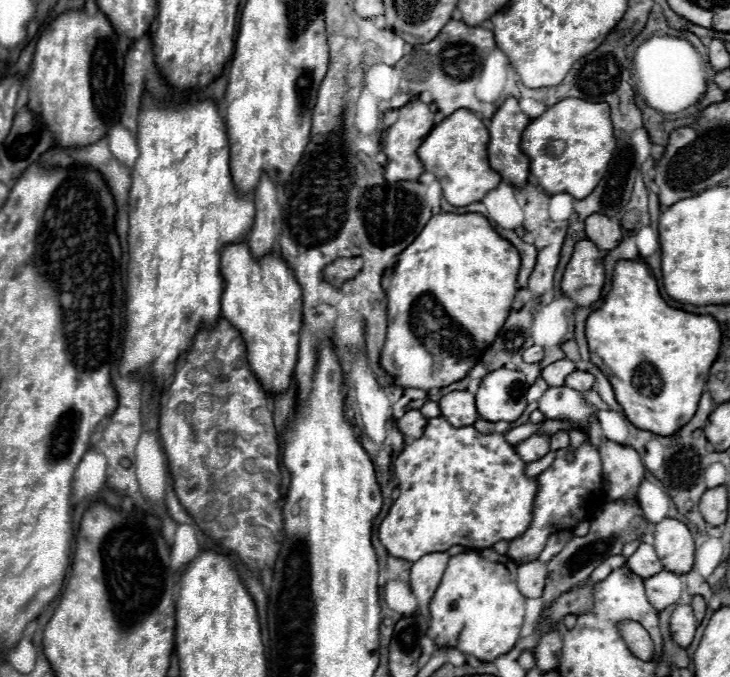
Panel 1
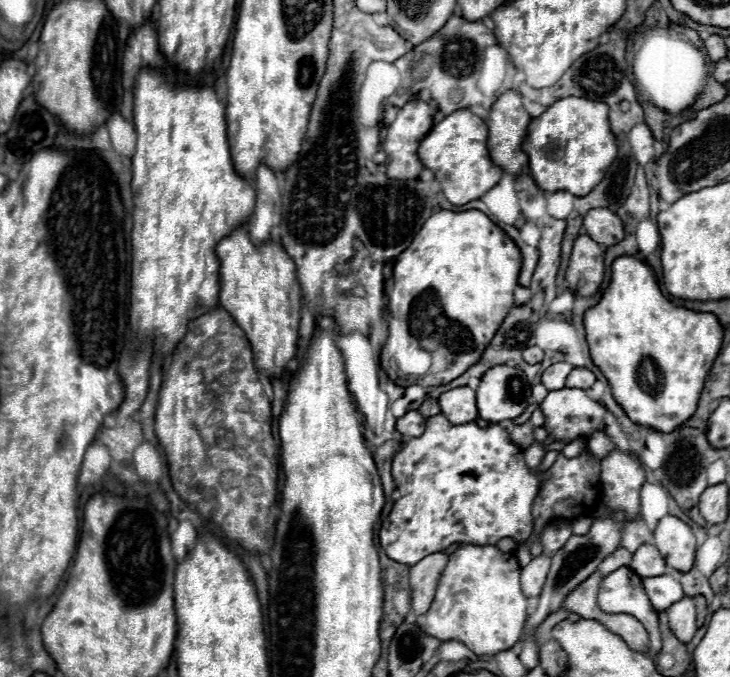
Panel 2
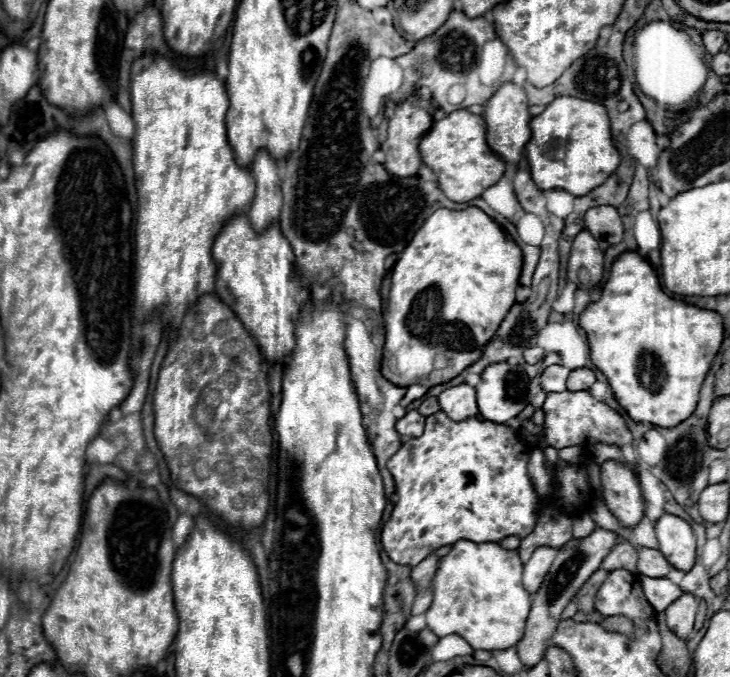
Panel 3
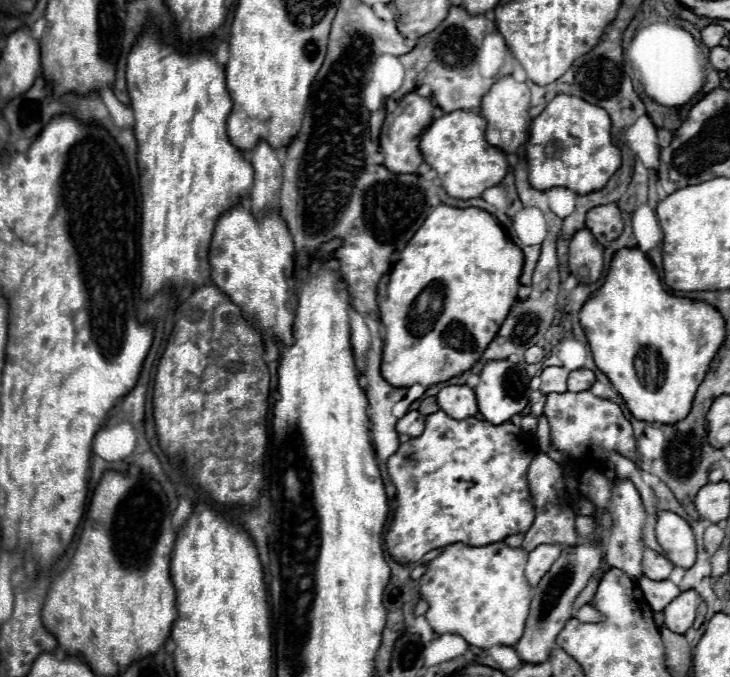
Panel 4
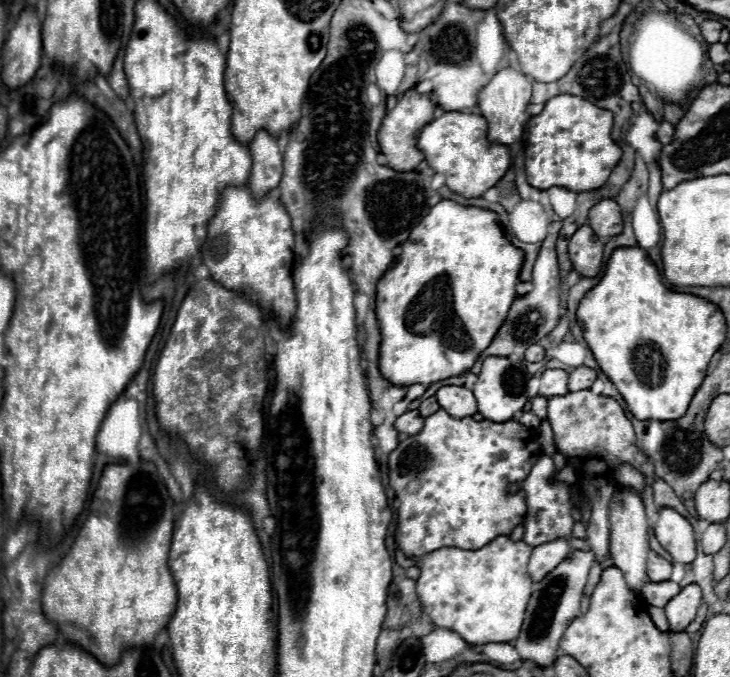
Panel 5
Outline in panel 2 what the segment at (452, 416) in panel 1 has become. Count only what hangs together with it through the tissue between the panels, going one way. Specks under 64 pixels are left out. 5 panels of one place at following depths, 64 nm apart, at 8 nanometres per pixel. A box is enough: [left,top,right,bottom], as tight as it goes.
[440,386,478,424]

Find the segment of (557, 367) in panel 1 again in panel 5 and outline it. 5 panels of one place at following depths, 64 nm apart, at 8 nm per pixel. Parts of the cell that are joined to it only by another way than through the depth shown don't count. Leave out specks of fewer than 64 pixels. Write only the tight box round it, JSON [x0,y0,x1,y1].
[540,368,568,396]

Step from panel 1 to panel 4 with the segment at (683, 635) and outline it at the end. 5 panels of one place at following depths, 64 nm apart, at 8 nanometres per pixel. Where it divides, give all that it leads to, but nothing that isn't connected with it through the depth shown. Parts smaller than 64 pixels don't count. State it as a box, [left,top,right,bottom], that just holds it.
[664,590,702,634]

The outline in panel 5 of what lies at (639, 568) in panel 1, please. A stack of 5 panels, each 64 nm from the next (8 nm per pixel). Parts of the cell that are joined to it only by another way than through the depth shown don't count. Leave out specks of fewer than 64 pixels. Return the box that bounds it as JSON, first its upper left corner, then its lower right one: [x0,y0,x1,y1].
[648,552,672,582]

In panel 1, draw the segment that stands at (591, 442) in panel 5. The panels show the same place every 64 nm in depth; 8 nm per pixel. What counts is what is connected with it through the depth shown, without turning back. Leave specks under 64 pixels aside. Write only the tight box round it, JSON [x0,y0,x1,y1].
[540,386,596,428]

